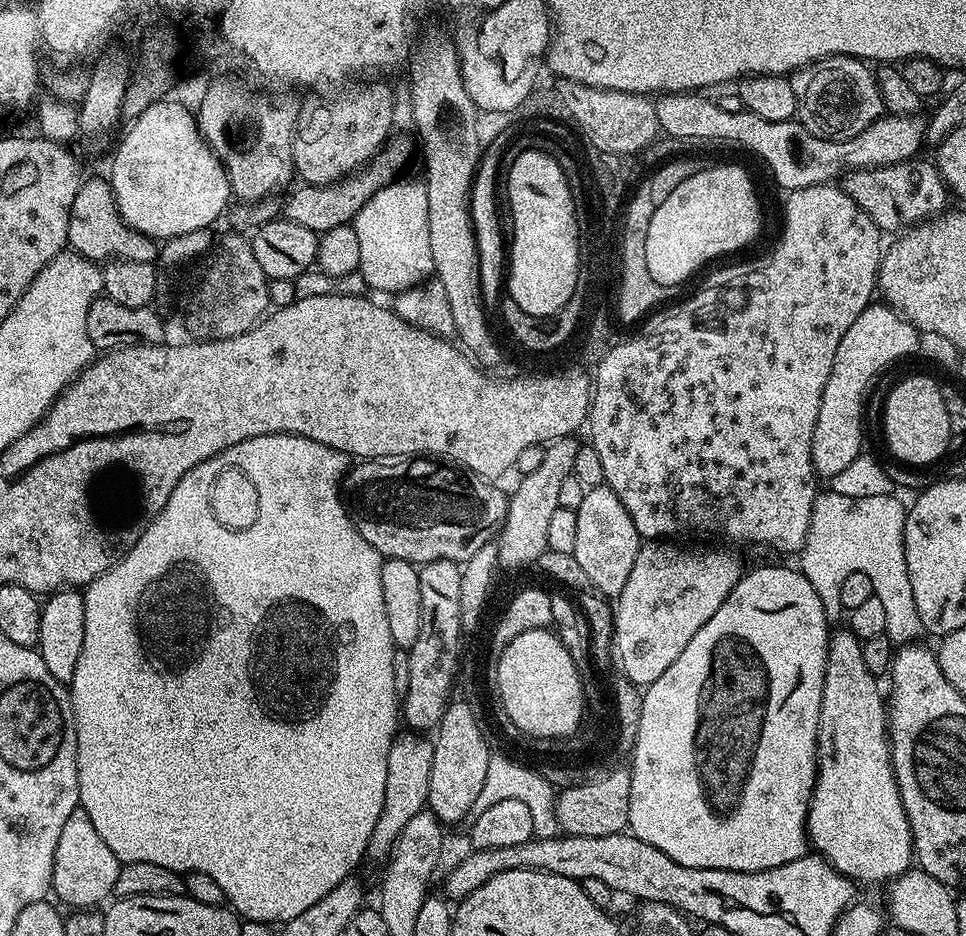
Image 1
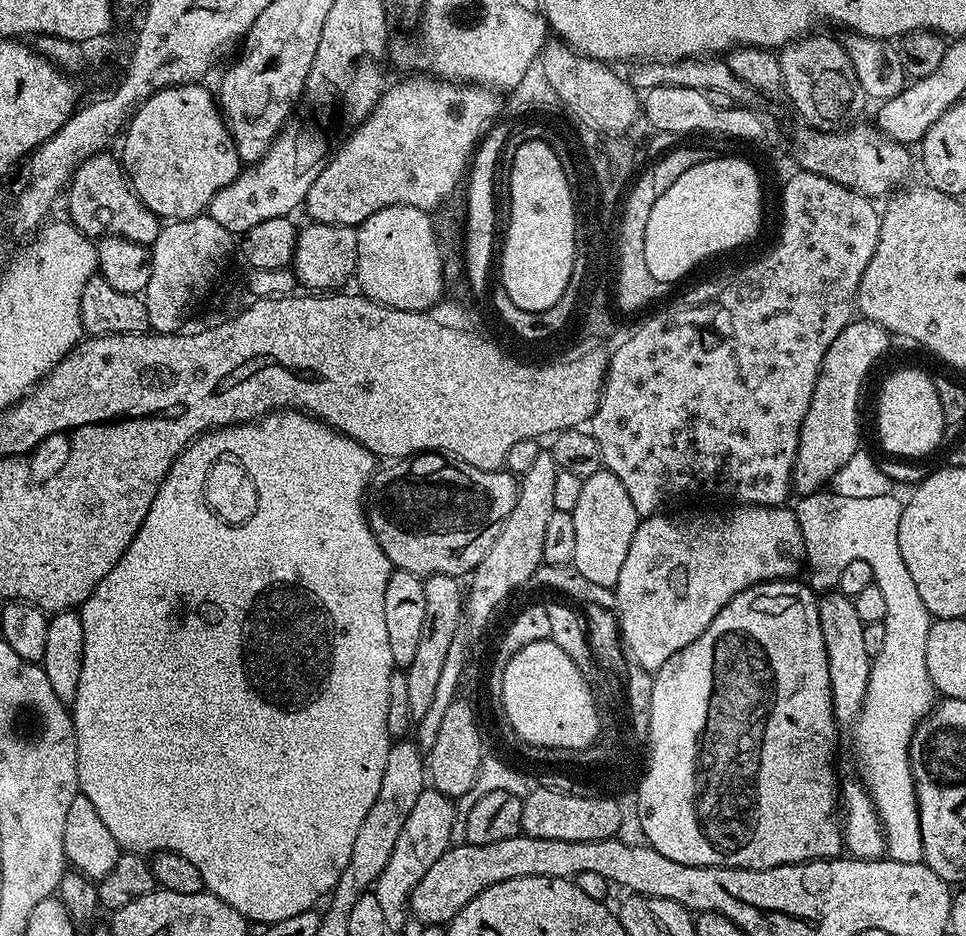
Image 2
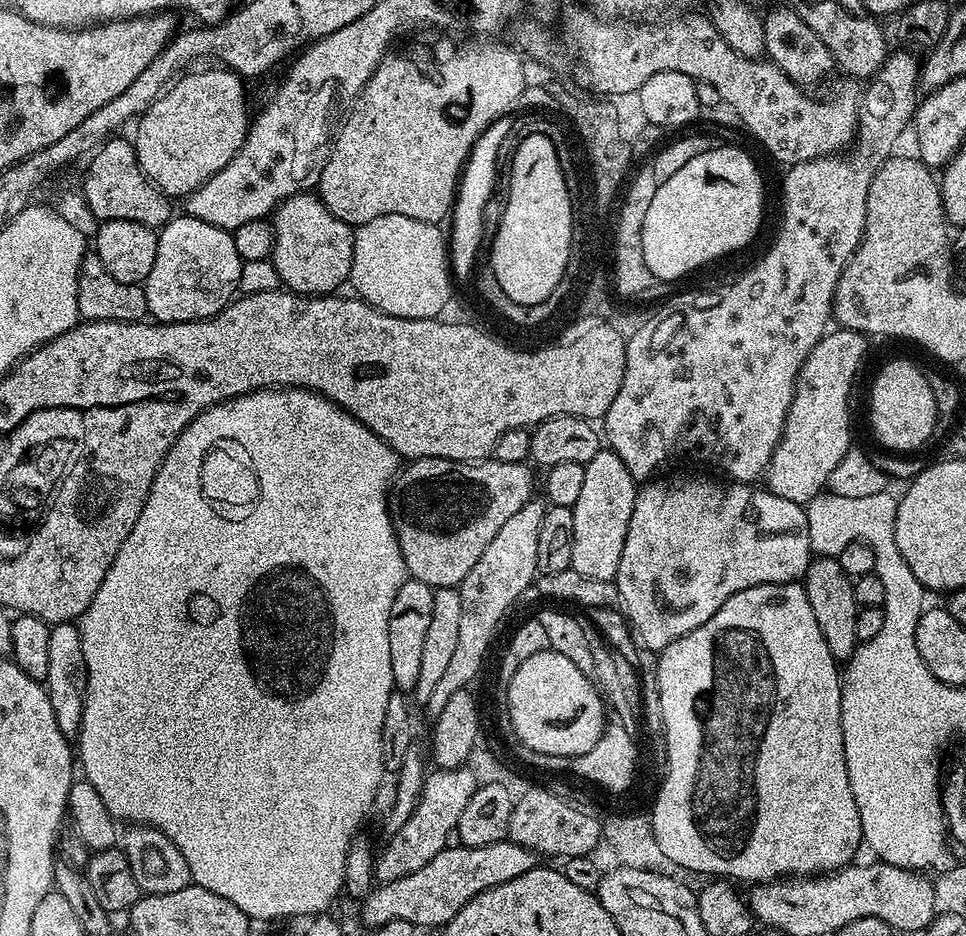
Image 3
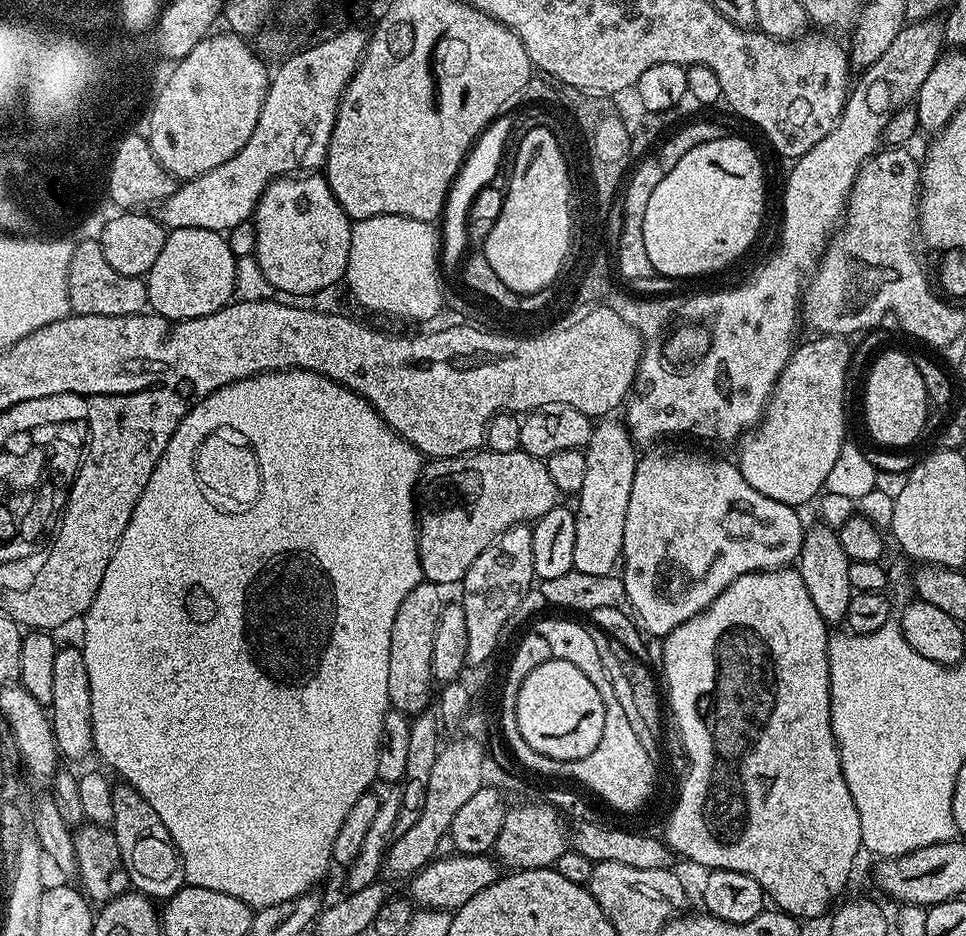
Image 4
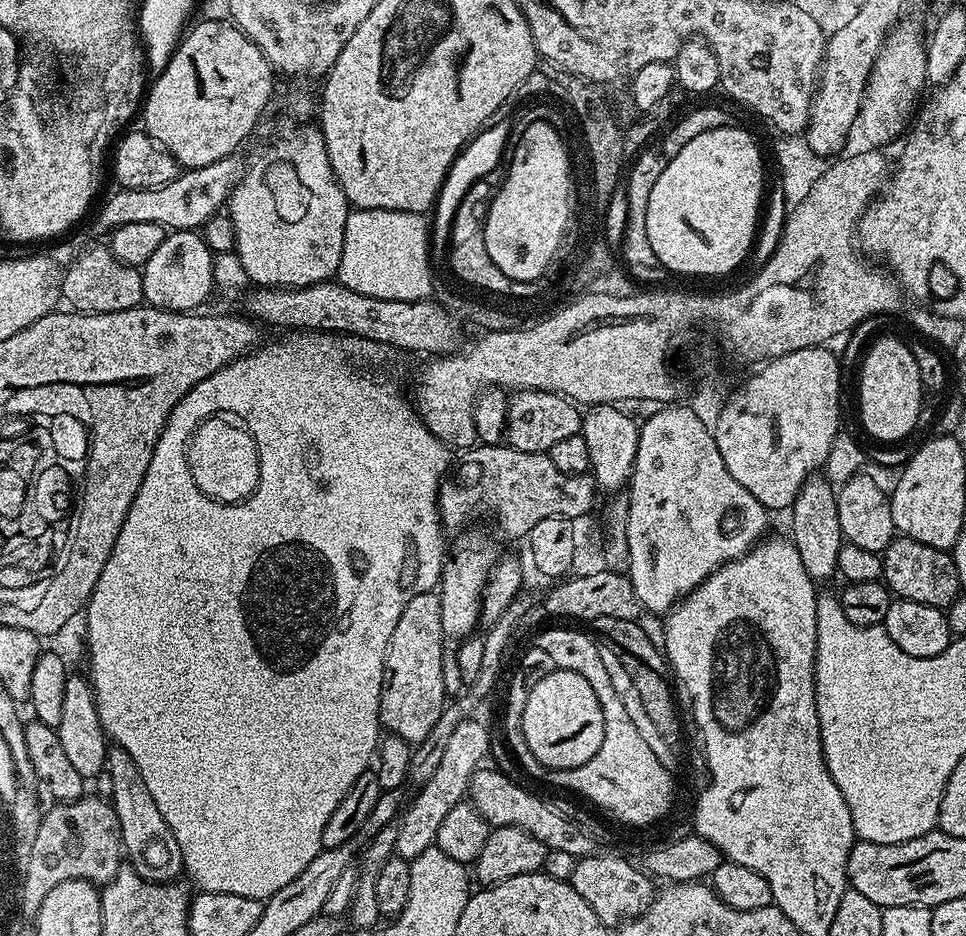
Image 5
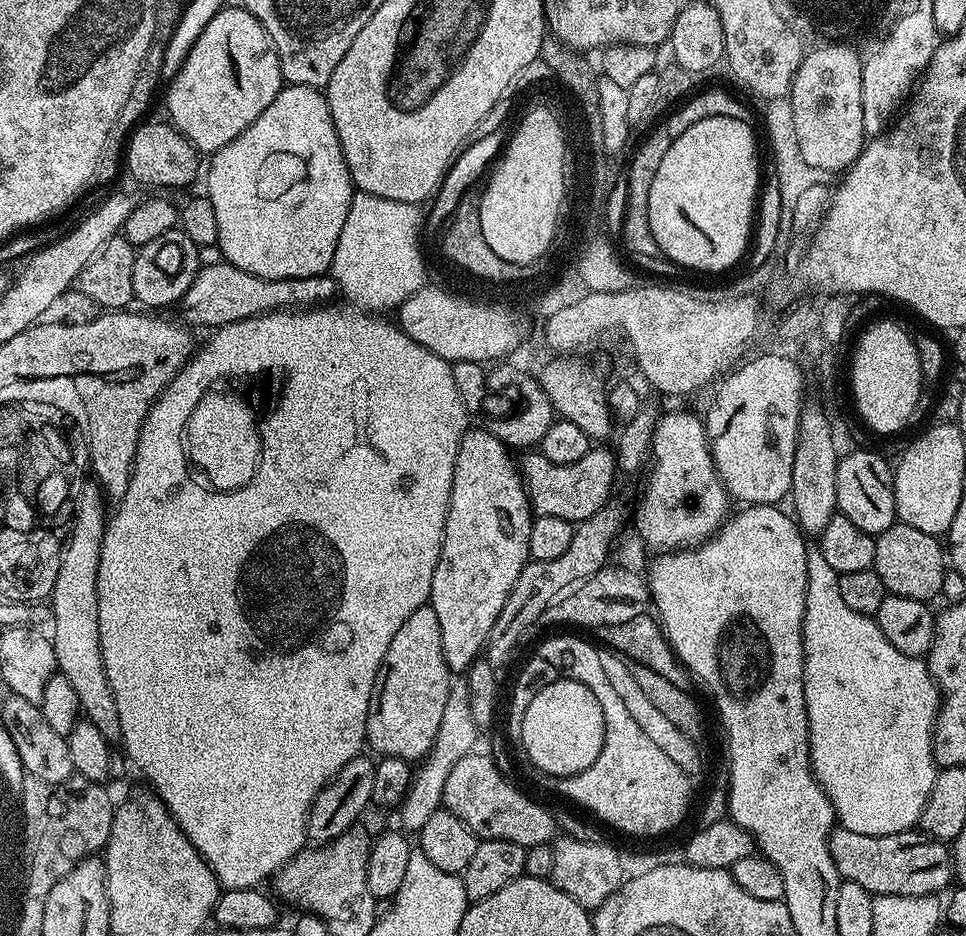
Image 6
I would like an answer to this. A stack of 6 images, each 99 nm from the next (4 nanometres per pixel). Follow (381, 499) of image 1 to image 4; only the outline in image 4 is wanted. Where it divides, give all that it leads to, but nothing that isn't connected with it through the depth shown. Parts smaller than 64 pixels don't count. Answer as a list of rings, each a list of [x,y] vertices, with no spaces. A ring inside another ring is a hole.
[[[477,450],[462,456],[436,458],[423,465],[418,481],[418,523],[416,541],[424,580],[429,584],[459,585],[468,573],[468,567],[494,542],[496,536],[510,530],[515,524],[534,522],[546,510],[561,503],[562,494],[550,479],[547,463],[541,457],[525,452],[498,454]]]

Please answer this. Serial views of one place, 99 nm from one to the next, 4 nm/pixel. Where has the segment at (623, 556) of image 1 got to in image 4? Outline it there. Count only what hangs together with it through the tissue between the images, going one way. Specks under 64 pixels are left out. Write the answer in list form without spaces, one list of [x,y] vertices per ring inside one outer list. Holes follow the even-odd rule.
[[[604,418],[593,427],[588,447],[583,449],[586,458],[586,479],[574,504],[576,529],[574,530],[574,569],[582,574],[609,575],[617,567],[624,550],[624,531],[626,530],[626,506],[630,506],[630,486],[634,486],[634,470],[638,459],[638,448],[619,419]]]

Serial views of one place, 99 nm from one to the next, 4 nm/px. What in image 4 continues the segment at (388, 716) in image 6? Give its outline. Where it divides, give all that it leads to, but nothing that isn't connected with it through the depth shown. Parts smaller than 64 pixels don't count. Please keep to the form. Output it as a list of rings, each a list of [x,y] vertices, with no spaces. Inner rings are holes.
[[[421,582],[402,598],[398,614],[394,614],[394,626],[390,630],[390,678],[388,679],[388,699],[391,707],[405,714],[419,714],[429,707],[428,699],[433,699],[434,681],[434,630],[438,630],[438,618],[442,607],[441,585]]]

